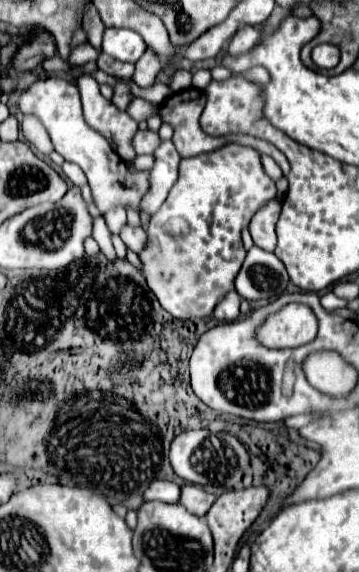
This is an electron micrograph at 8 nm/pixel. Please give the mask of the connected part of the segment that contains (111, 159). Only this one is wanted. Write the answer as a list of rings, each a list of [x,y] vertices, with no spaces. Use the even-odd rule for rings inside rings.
[[[58,77],[40,79],[21,93],[18,107],[23,114],[31,112],[41,120],[41,124],[45,126],[55,150],[67,162],[73,162],[73,164],[83,168],[83,172],[87,174],[89,186],[93,190],[93,196],[95,196],[95,206],[101,212],[107,212],[115,206],[121,206],[125,210],[131,208],[137,214],[141,214],[139,204],[141,204],[141,200],[143,200],[143,196],[147,194],[147,188],[149,188],[149,180],[147,180],[149,170],[135,172],[131,168],[131,164],[123,162],[115,154],[111,144],[99,132],[91,130],[85,124],[83,112],[81,112],[80,93],[75,82]]]

